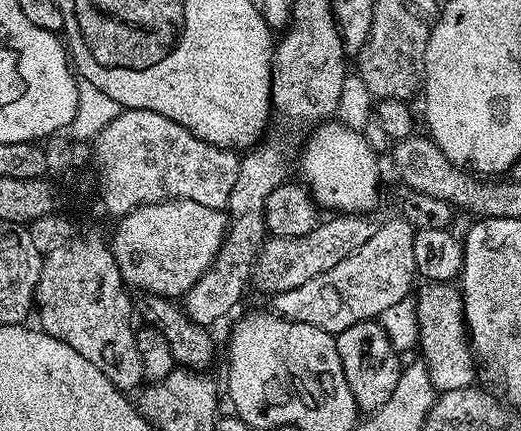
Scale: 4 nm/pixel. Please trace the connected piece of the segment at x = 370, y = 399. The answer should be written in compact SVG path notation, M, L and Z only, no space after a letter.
M379 320L354 323L354 327L346 327L346 331L335 334L338 355L342 359L342 371L346 375L346 383L350 387L350 395L356 400L357 410L371 411L382 407L390 395L394 395L394 383L398 383L398 375L402 368L401 358L390 347L390 339L386 339L386 331L382 331Z

